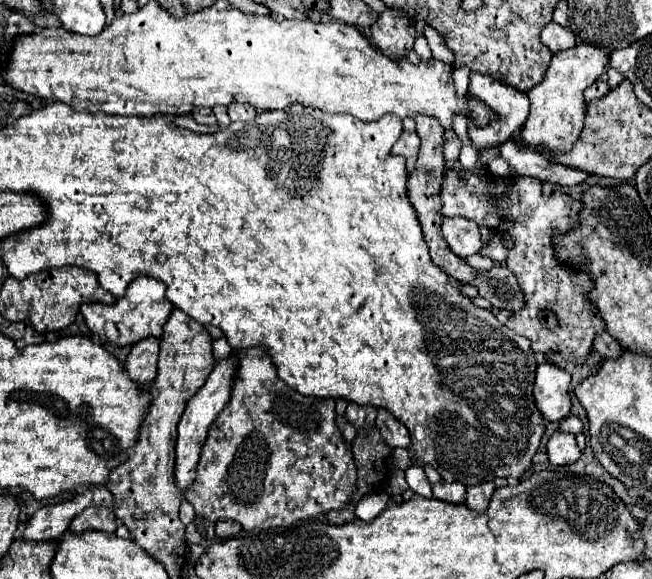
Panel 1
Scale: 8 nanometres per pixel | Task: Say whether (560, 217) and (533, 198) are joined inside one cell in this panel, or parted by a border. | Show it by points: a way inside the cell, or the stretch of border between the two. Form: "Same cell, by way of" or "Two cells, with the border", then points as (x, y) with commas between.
Same cell, by way of (542, 204)

